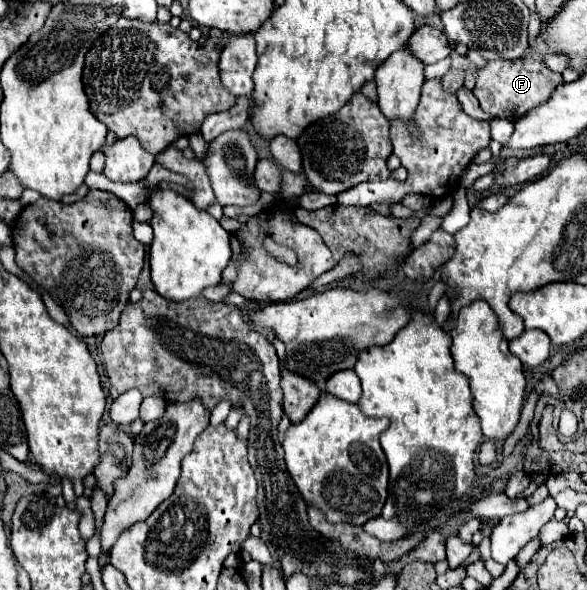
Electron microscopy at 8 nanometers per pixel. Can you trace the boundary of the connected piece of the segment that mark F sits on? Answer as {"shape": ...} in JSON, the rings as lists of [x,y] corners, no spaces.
{"shape":[[[492,61],[486,65],[486,69],[482,69],[482,73],[478,73],[476,87],[472,93],[478,97],[484,113],[488,113],[494,119],[514,121],[524,117],[536,105],[546,103],[558,85],[562,85],[562,75],[550,71],[540,61]]]}

